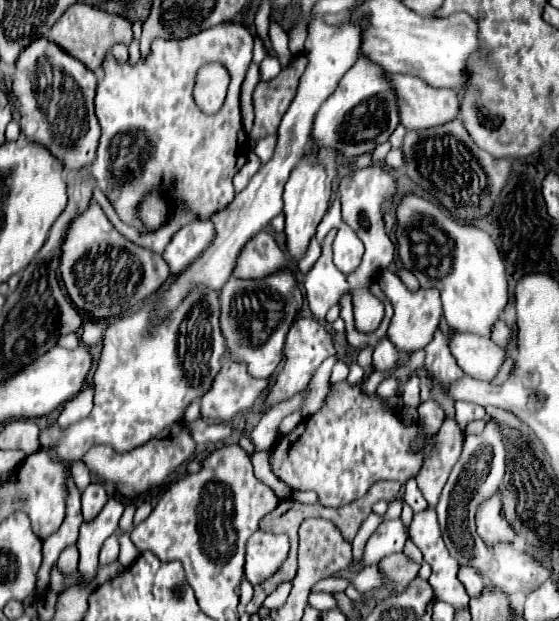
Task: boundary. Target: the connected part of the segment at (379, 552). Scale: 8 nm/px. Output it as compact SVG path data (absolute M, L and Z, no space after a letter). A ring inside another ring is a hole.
M390 519L390 521L384 521L376 531L374 535L368 539L366 547L364 547L364 555L362 555L362 561L358 565L352 565L350 571L360 571L368 565L376 565L380 563L380 559L392 555L392 553L398 553L404 549L404 543L408 539L408 529L404 527L402 519Z

